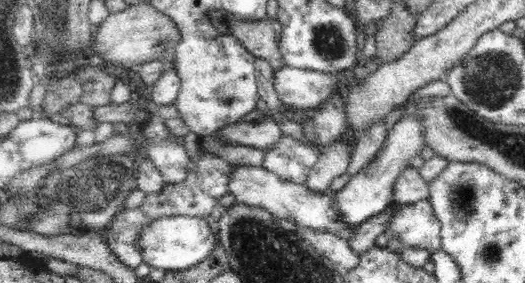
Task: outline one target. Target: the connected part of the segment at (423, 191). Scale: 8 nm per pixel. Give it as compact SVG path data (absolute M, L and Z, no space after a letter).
M406 168L394 182L392 202L405 205L426 200L429 196L429 182L422 179L418 168Z

